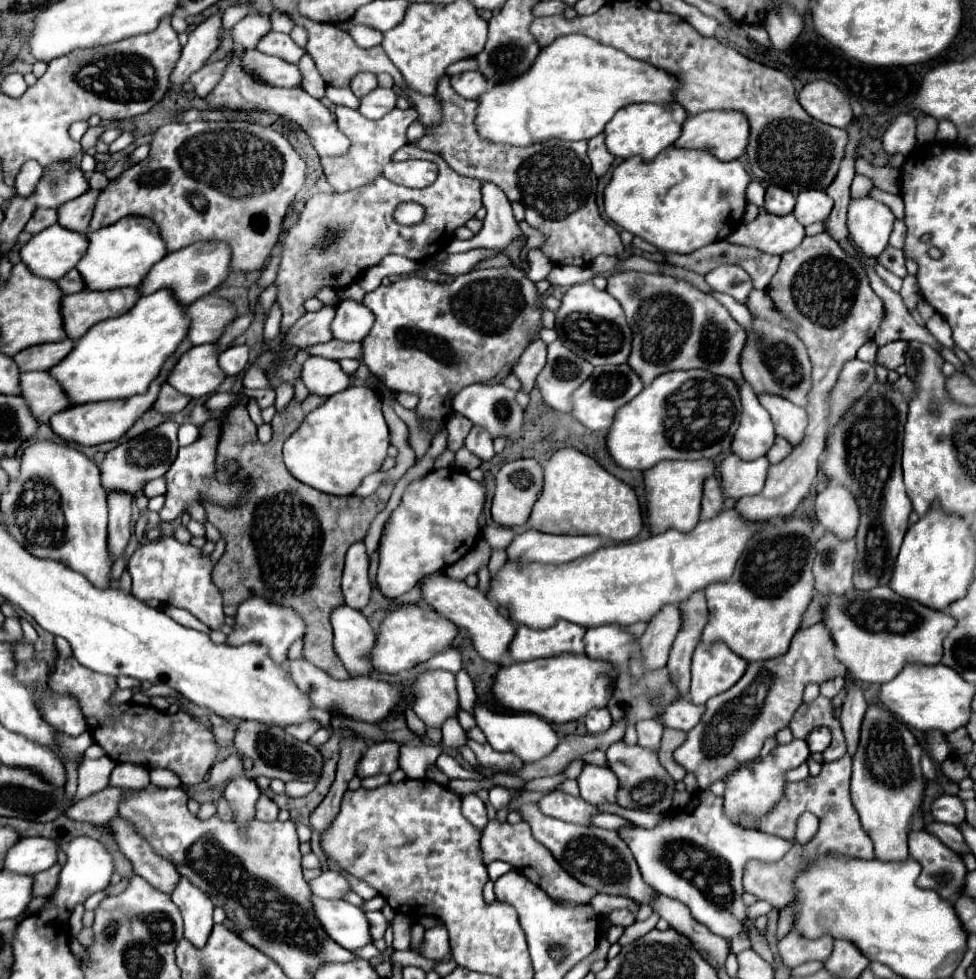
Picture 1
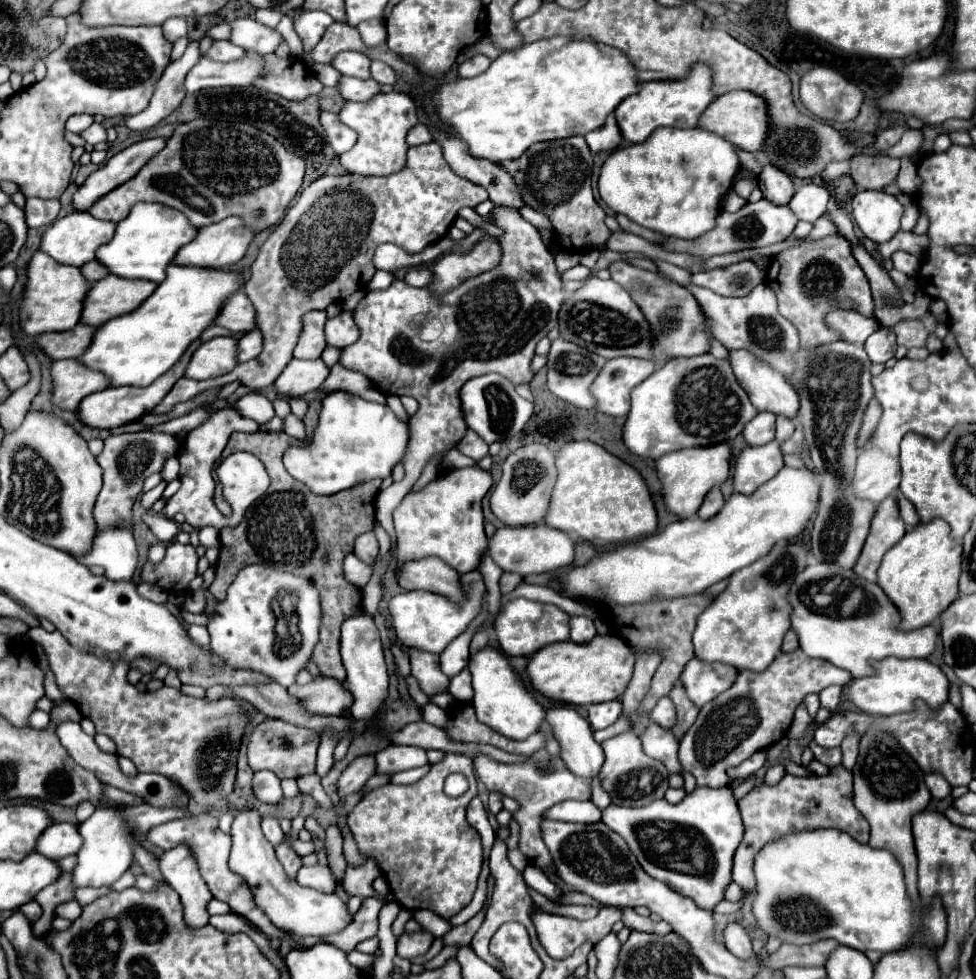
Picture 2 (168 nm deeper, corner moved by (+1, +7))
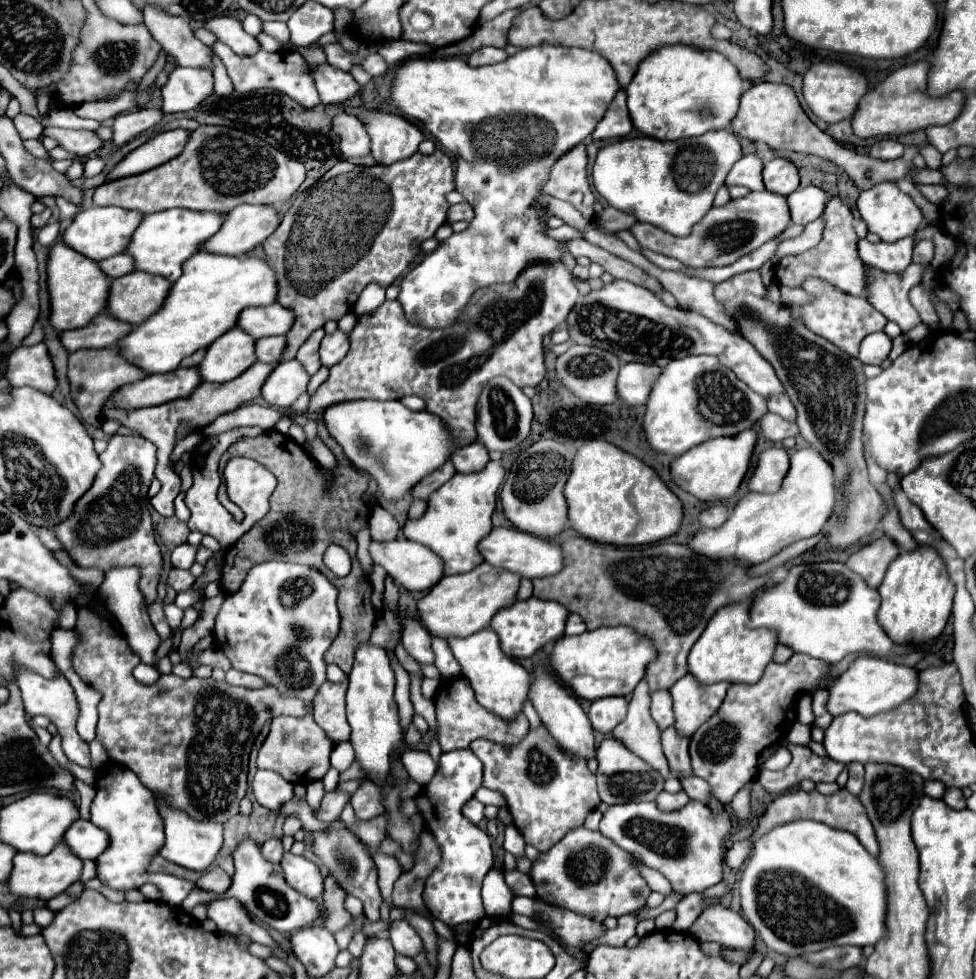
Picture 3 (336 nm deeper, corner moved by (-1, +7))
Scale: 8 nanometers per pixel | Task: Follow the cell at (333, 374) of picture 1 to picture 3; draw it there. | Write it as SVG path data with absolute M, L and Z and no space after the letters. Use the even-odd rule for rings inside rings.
M296 359L284 361L266 379L262 387L262 397L270 405L290 407L302 393L306 393L308 383L310 375L302 367L302 363L296 363Z

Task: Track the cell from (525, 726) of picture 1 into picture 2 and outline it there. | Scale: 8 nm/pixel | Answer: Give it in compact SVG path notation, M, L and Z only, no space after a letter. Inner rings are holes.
M484 647L470 655L468 669L472 673L472 687L474 687L474 709L478 719L492 727L494 731L502 733L508 739L526 739L528 735L536 733L540 723L544 721L544 709L534 699L532 691L524 685L520 675L508 663L506 655L494 647Z

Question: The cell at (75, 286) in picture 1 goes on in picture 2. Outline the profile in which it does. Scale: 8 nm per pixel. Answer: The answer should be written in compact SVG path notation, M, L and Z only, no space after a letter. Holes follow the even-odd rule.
M90 261L90 263L82 265L82 273L92 283L96 283L98 279L104 279L106 275L110 275L110 271L102 263L98 263L98 261Z

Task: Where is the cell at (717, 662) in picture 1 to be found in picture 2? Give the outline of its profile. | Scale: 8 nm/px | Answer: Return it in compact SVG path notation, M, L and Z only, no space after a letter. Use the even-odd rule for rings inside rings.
M698 659L688 661L680 675L680 683L688 695L688 699L696 707L704 707L712 699L716 699L722 691L726 691L736 681L738 671L734 667L722 663L702 663Z

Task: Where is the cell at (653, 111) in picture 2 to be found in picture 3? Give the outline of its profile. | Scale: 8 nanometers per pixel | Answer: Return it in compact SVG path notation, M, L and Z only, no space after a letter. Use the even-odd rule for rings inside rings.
M668 45L640 63L636 77L624 91L628 95L632 125L642 135L676 141L698 137L712 129L726 129L738 111L744 83L724 55L684 45Z

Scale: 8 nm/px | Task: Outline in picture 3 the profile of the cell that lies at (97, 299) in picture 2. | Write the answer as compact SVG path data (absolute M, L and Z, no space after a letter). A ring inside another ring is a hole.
M132 271L110 281L106 313L118 321L140 325L148 319L148 315L160 309L160 303L164 303L164 295L168 295L168 291L170 283L162 277Z

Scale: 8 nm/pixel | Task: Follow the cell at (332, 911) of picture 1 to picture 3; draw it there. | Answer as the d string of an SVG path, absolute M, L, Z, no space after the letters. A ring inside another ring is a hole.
M244 837L238 847L234 849L234 877L232 887L226 891L228 897L238 899L248 913L270 925L272 929L280 933L294 933L298 929L304 929L312 925L314 921L322 919L322 907L316 903L316 899L310 899L302 895L300 891L292 889L282 875L280 863L274 863L262 855L260 845L252 837Z

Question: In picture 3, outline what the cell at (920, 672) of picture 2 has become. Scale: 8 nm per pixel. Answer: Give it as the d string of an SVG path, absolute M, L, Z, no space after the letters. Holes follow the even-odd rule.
M858 657L830 687L830 699L828 699L828 711L836 717L848 711L856 711L864 717L878 715L882 711L896 709L904 701L912 699L918 691L918 669L890 663L876 657Z

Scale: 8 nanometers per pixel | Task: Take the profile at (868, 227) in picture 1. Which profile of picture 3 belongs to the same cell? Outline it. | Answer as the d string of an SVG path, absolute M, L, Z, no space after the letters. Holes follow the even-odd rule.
M880 183L880 185L872 187L872 189L862 191L860 197L858 197L858 211L860 211L862 221L868 225L868 231L876 233L886 243L892 243L896 239L914 235L914 231L924 221L920 209L912 201L912 197L902 193L894 183Z

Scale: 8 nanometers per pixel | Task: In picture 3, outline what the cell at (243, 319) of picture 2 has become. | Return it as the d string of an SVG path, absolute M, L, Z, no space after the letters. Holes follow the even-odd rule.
M278 303L262 305L262 307L246 307L236 327L252 335L254 339L268 337L268 335L286 335L294 323L294 313L290 309L280 307Z

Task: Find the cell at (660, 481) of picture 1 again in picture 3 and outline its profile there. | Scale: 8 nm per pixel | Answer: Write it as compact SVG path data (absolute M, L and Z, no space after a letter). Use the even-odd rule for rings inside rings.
M742 431L732 439L710 439L708 443L700 443L700 447L692 447L684 455L676 457L670 463L670 475L678 487L682 487L684 491L688 491L690 495L704 503L728 499L736 493L740 481L748 471L754 443L756 443L754 431Z

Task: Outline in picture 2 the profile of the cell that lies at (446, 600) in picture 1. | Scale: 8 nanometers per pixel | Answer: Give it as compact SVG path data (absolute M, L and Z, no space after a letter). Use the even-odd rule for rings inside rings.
M424 557L402 563L398 573L398 585L404 591L424 589L424 591L440 593L452 599L454 603L462 599L460 575L438 557Z

